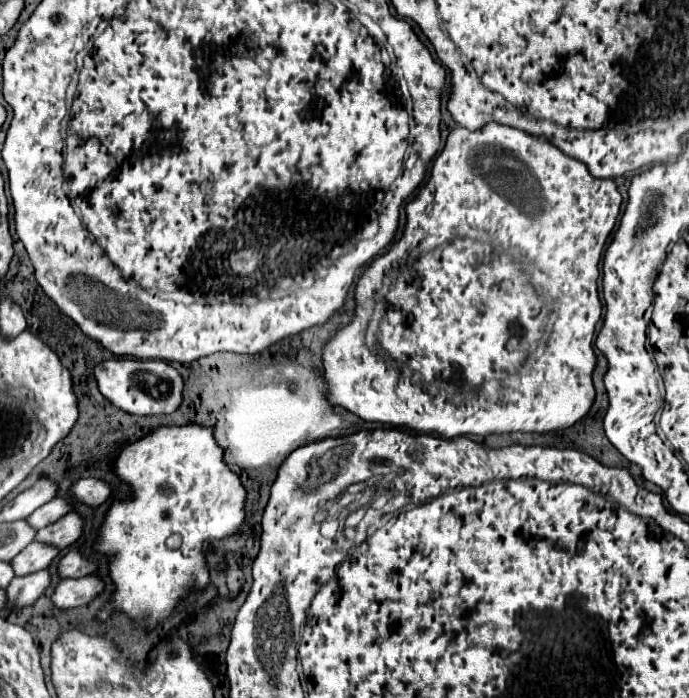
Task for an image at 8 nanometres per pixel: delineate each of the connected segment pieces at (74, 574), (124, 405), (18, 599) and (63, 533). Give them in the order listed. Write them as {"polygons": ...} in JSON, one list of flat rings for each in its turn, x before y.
{"polygons":[[[71,550,69,554,65,554,59,564,57,564,57,574,61,578,81,578,87,576,95,570,97,566,93,562,87,560,87,556,79,554,77,550]],[[119,358,119,360,105,360,95,366,95,380,99,392,117,408,137,414,137,416,151,416,151,414,171,414,181,404,183,392,183,378,181,374,171,368,167,362,159,360,133,360,133,358]],[[39,570,23,578,13,578,5,590,5,596,7,596,5,608,13,610,13,608,23,608,33,604,45,592,49,582,51,582,51,576,47,570]],[[69,512,63,518,59,518,57,522,41,528,35,534,35,542,49,544,49,546,63,550,63,548,71,546,81,536,81,528,83,528,81,516,75,514,75,512]]]}

